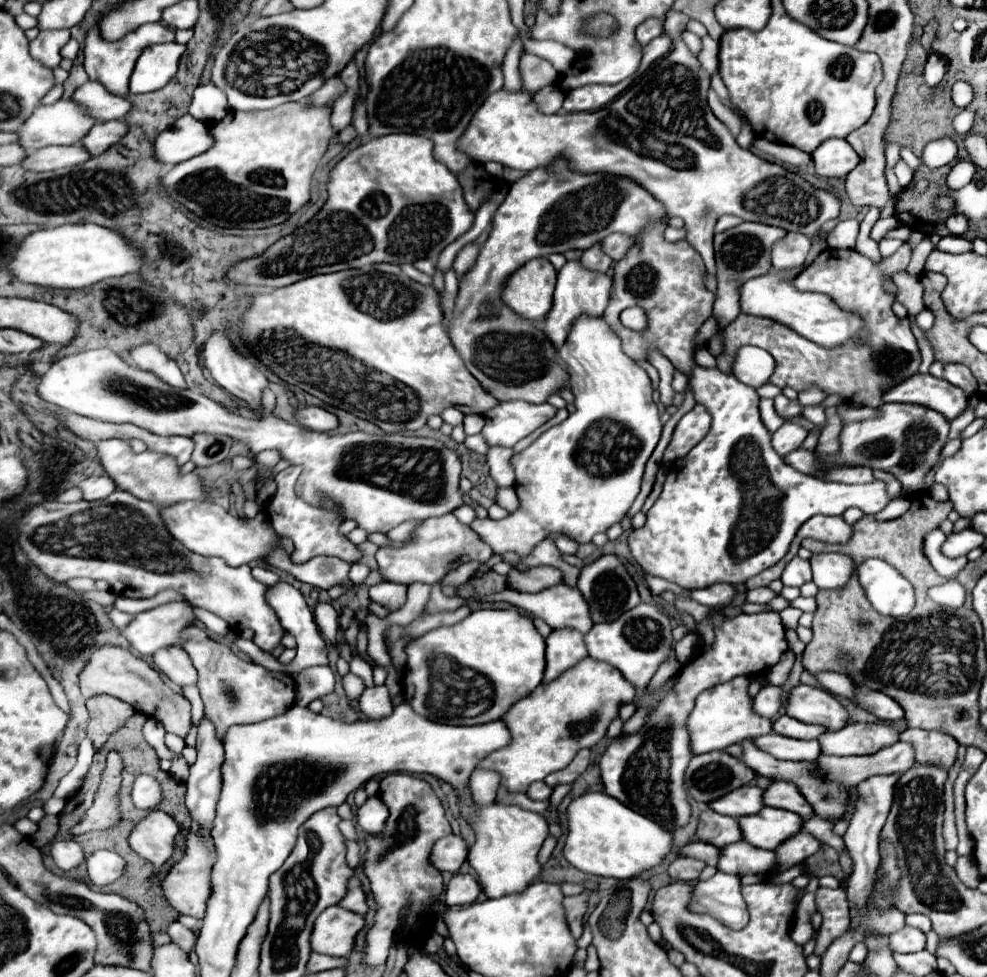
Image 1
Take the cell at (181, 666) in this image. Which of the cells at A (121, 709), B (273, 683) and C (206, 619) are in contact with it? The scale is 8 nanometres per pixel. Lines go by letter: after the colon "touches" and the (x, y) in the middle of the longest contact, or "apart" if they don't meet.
A: apart
B: touches (191, 662)
C: apart

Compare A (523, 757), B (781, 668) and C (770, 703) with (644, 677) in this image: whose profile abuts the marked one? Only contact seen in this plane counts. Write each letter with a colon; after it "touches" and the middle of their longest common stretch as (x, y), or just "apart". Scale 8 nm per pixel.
A: touches (617, 670)
B: apart
C: apart

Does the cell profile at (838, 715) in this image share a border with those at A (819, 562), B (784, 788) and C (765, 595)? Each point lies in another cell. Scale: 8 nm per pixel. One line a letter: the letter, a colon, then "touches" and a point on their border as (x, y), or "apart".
A: apart
B: apart
C: apart

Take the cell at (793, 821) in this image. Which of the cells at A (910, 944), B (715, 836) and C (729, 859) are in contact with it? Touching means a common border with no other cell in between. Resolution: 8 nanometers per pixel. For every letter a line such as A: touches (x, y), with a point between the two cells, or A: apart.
A: apart
B: touches (740, 828)
C: touches (757, 846)

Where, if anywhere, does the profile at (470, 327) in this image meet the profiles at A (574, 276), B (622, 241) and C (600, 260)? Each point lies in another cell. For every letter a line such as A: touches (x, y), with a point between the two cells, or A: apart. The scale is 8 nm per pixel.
A: touches (547, 339)
B: touches (619, 232)
C: touches (591, 245)

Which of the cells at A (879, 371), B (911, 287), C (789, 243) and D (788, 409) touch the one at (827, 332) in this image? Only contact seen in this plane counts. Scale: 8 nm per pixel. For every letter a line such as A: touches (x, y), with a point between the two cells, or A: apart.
A: touches (804, 336)
B: apart
C: touches (781, 269)
D: apart

